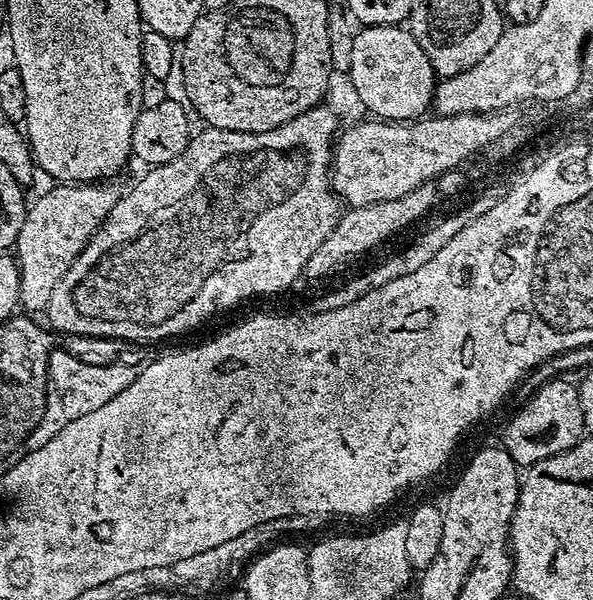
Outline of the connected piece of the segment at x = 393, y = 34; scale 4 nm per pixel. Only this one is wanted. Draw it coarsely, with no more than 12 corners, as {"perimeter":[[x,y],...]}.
{"perimeter":[[411,29],[355,31],[348,73],[369,115],[429,113],[436,69]]}

